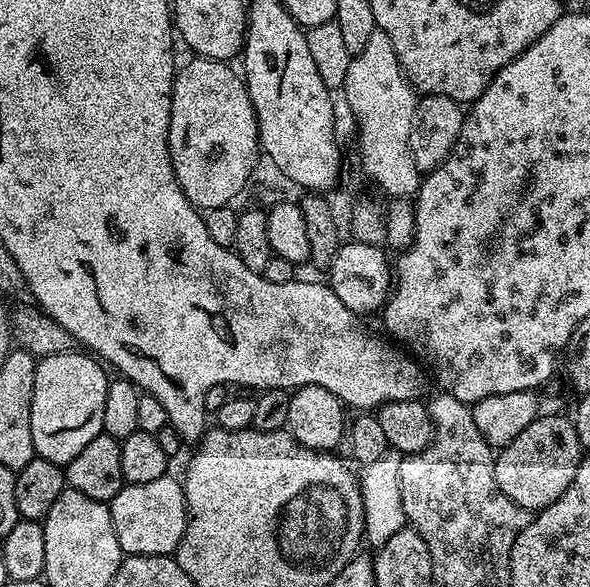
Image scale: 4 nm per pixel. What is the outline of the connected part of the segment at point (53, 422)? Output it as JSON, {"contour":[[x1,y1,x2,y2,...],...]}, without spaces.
{"contour":[[84,350,50,354,44,359,37,359,36,373,34,374,34,398,30,402,30,434,34,438,34,450,36,451,39,459,45,460,46,462,54,462,61,466,66,466,84,449,84,447,87,446,87,444,94,442,94,438,103,433,104,423,102,422,102,406,106,406,106,390,108,389,108,381,110,379,109,373,106,374,104,371,106,371,105,365,101,363,95,355,89,354]]}

